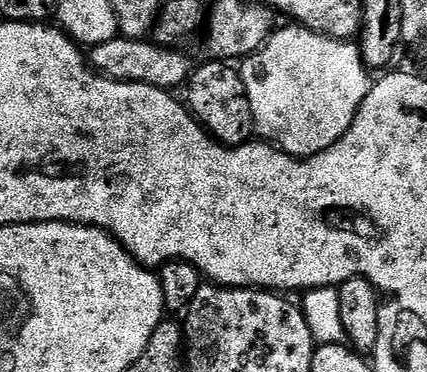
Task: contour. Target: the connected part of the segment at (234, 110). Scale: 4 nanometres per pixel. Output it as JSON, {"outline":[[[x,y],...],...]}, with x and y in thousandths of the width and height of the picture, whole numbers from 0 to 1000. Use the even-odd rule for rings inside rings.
{"outline":[[[487,159],[480,175],[461,172],[452,183],[438,220],[440,272],[438,290],[452,315],[478,339],[485,355],[494,358],[518,390],[578,390],[593,376],[595,339],[590,333],[590,290],[585,288],[585,266],[576,245],[576,223],[571,220],[571,196],[553,188],[550,172],[536,169],[525,159]]]}

